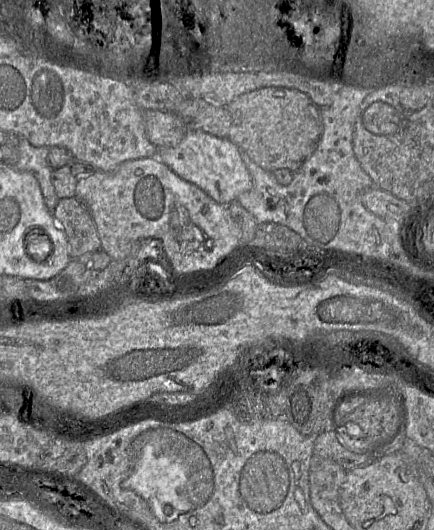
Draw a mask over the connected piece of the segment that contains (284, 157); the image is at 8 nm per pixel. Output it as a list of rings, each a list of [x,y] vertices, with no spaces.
[[[264,87],[241,94],[228,106],[231,126],[228,139],[243,149],[261,168],[297,171],[316,149],[322,135],[320,108],[303,92]]]

